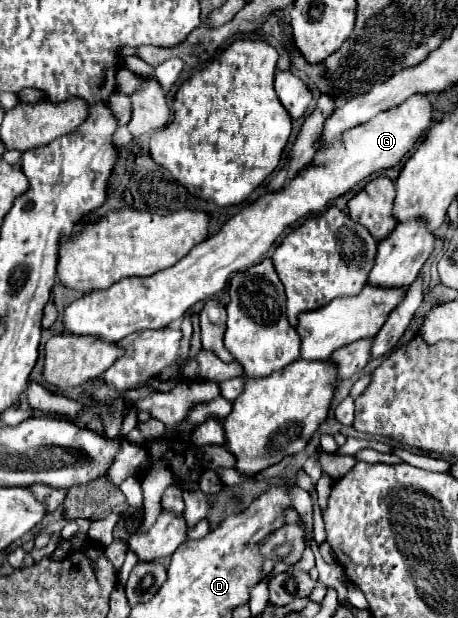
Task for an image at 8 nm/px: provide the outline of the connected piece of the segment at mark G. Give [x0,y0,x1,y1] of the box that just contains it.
[63,94,435,342]

